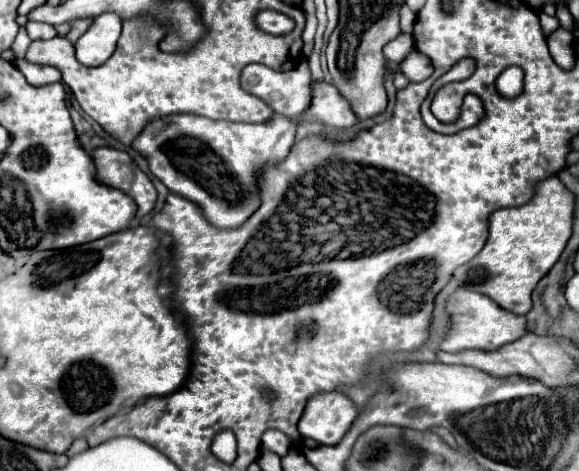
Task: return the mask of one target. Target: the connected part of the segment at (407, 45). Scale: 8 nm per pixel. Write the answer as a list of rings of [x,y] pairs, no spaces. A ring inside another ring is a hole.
[[[401,34],[397,36],[393,42],[389,42],[385,48],[383,48],[383,54],[387,60],[393,60],[393,62],[401,62],[415,46],[415,40],[411,34]]]

